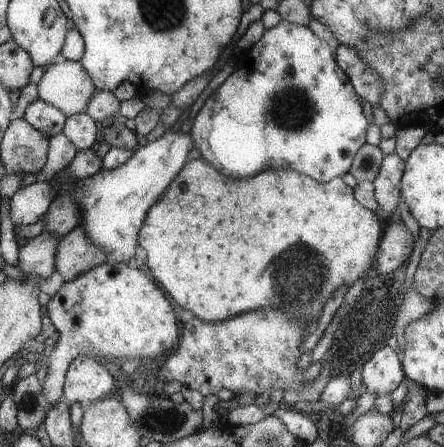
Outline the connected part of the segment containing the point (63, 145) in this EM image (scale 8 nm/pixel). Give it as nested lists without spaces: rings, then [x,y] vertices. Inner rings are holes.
[[[63,132],[49,138],[49,151],[47,163],[36,175],[38,181],[51,181],[59,171],[68,169],[78,149],[63,135]]]

